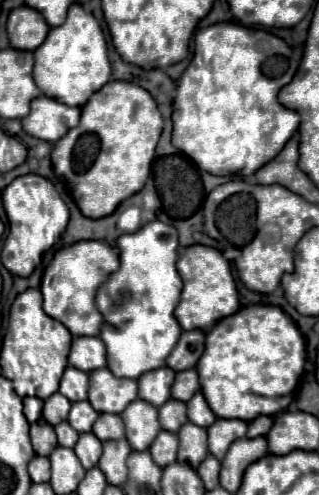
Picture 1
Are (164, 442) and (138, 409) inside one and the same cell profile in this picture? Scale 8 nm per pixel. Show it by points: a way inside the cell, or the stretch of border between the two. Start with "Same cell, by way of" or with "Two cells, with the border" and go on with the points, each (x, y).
Two cells, with the border (149, 450), (149, 447), (152, 445), (152, 442), (155, 440), (155, 437), (157, 437), (157, 435), (162, 430)

